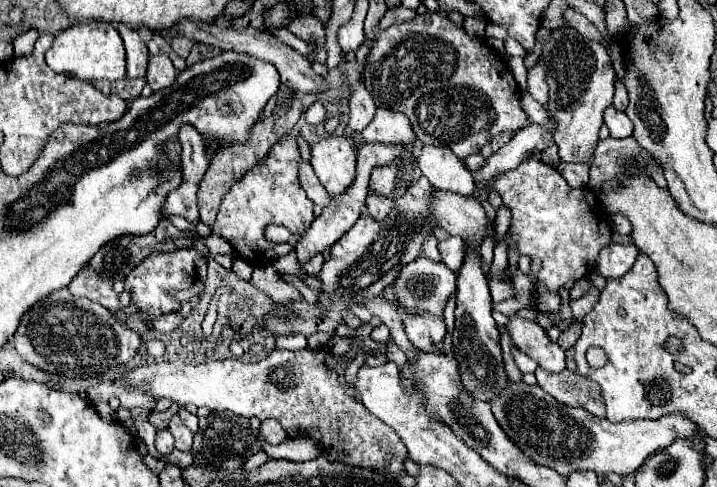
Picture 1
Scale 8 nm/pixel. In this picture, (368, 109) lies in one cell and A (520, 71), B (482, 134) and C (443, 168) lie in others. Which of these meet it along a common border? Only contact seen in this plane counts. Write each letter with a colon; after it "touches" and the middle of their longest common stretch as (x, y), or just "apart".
A: apart
B: touches (369, 93)
C: apart

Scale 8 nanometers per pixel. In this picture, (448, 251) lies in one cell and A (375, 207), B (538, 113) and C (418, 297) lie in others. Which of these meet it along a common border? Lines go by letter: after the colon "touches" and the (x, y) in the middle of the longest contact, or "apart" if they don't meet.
A: apart
B: apart
C: touches (448, 267)

